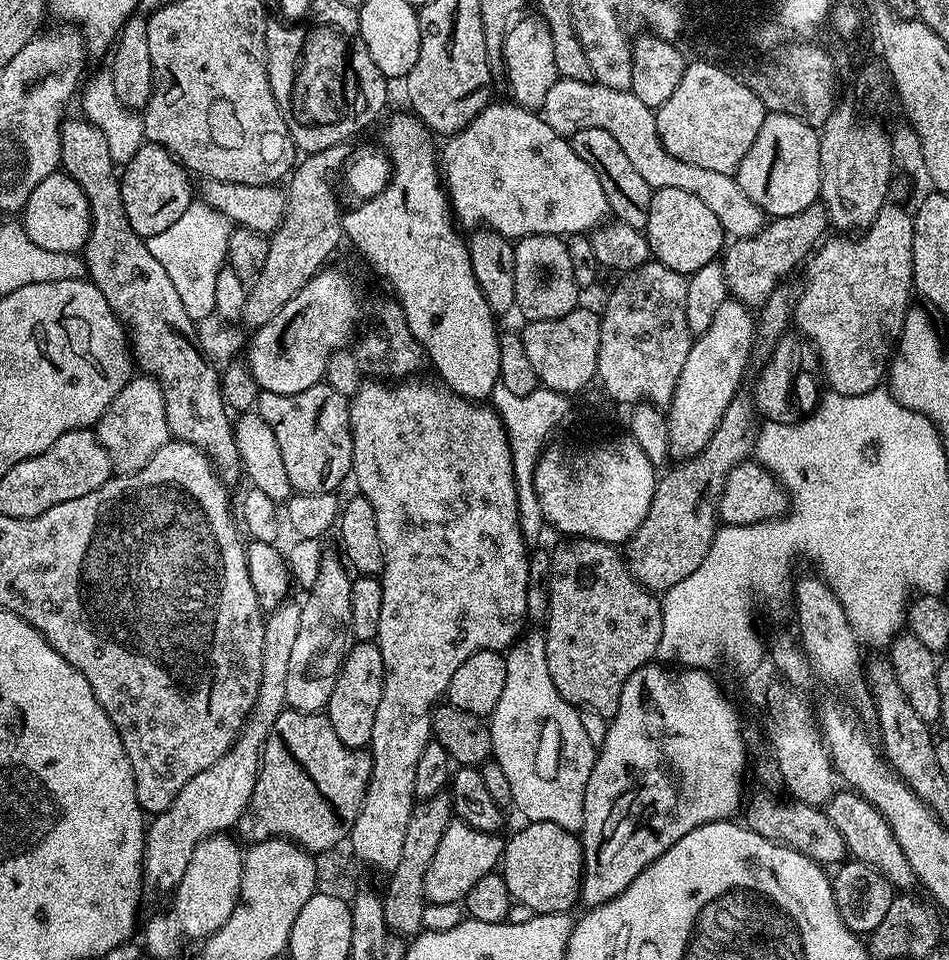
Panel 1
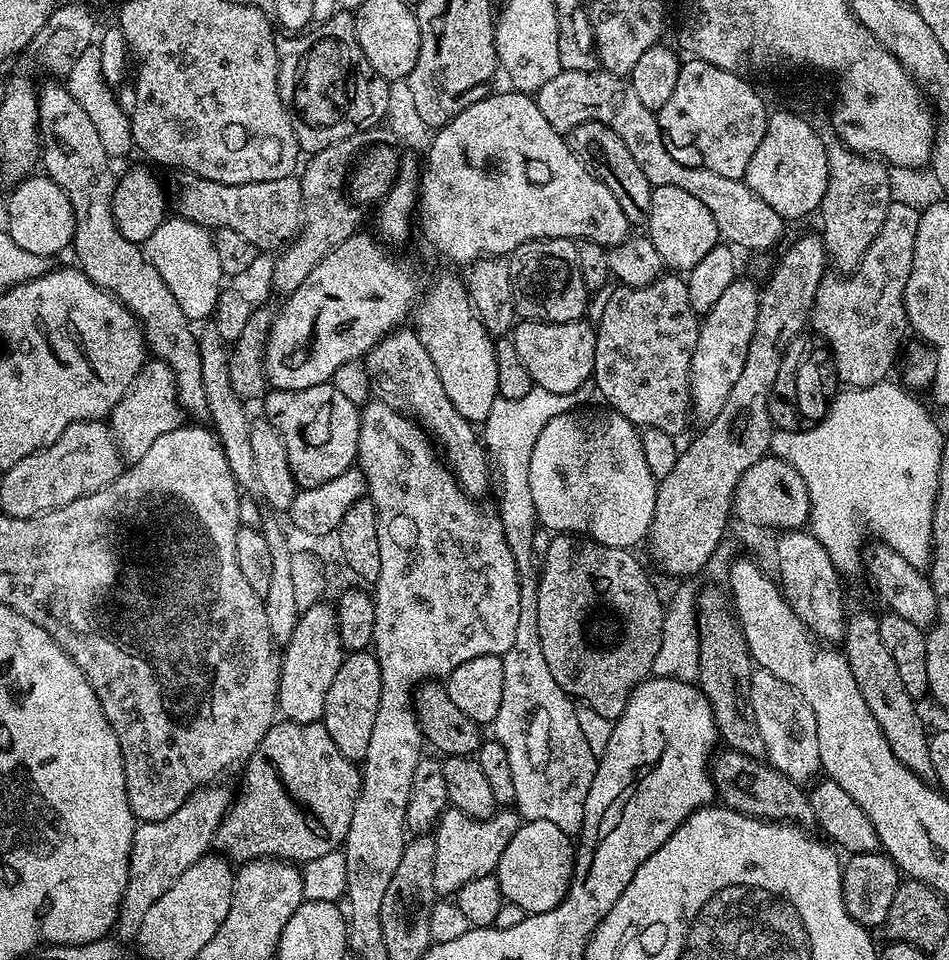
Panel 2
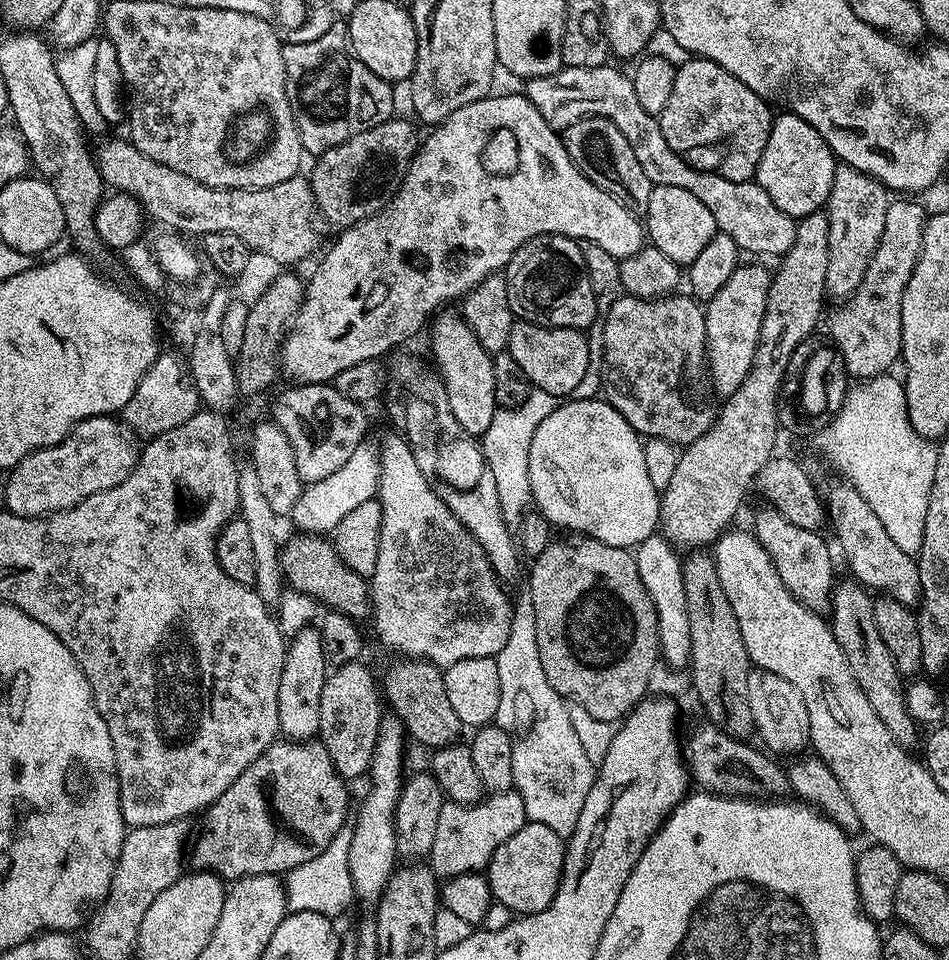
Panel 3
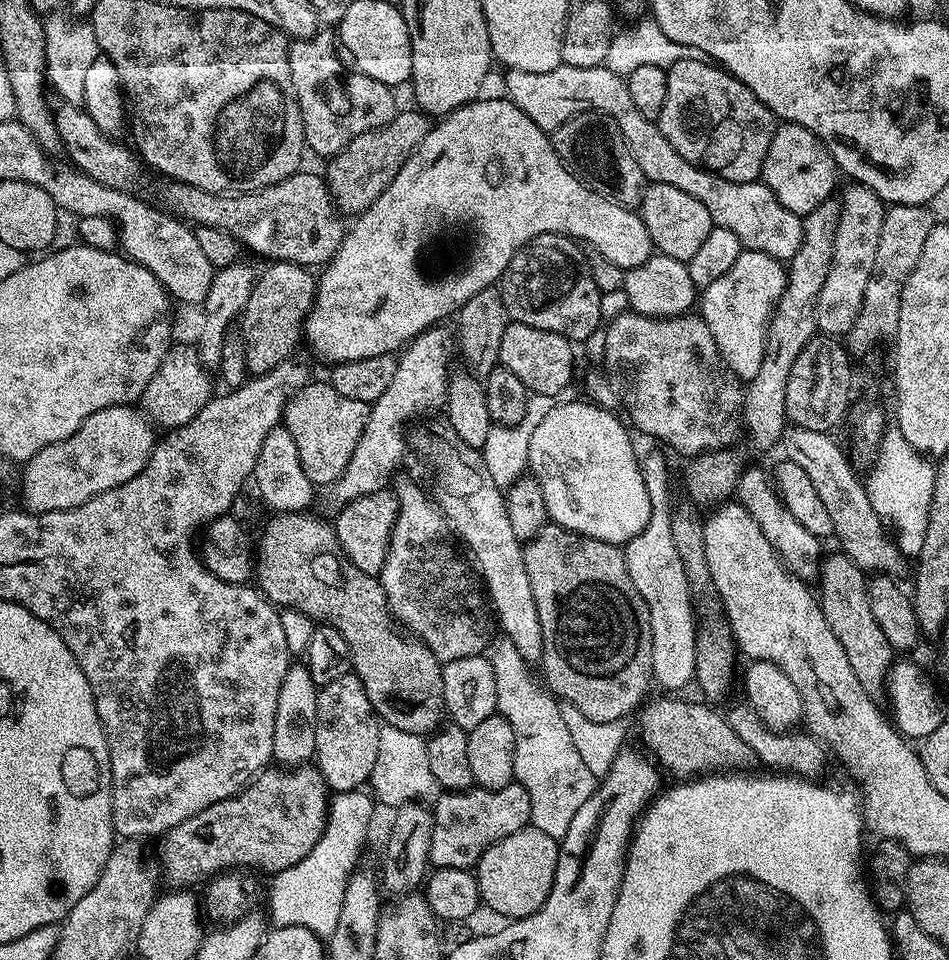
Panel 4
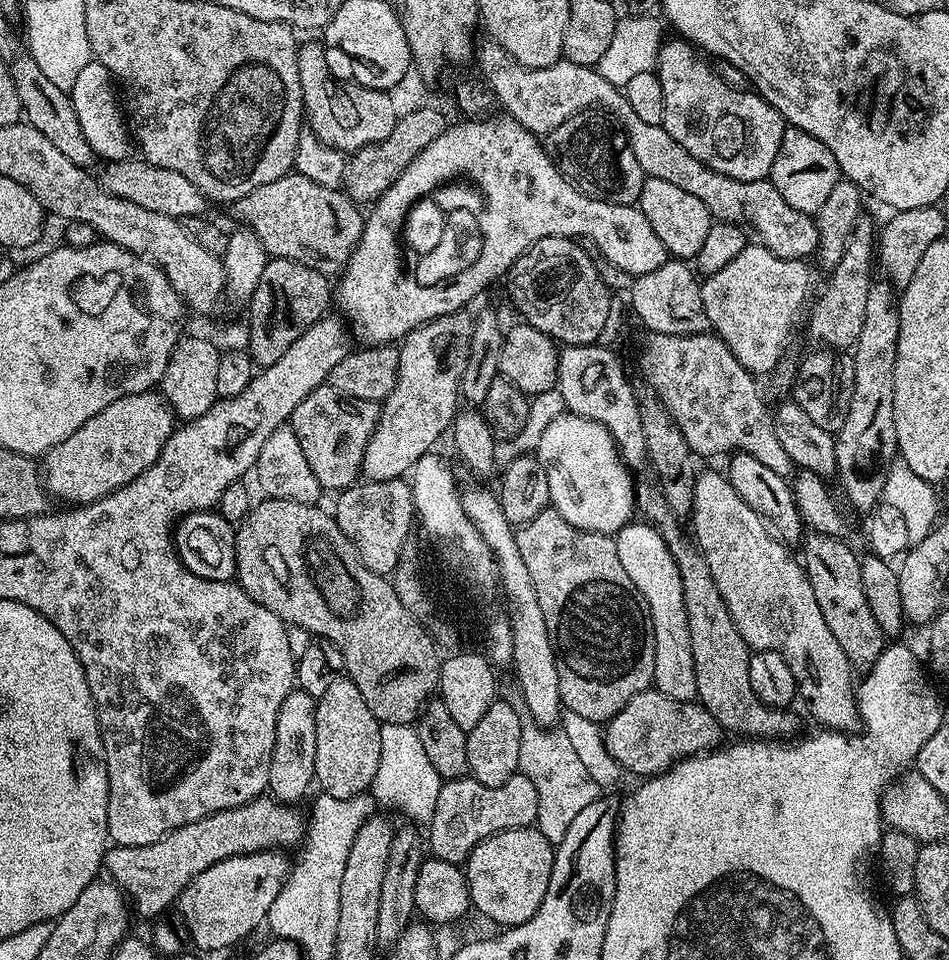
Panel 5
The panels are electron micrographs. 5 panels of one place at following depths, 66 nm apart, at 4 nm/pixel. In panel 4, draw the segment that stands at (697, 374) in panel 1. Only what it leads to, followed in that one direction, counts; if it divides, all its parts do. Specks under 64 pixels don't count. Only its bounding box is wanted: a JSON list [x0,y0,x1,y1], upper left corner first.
[698,251,788,382]

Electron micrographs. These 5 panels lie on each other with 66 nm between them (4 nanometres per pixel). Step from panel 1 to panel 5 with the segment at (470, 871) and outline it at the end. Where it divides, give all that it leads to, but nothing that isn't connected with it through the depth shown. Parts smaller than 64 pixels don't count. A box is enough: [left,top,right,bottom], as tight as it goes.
[426,774,538,865]

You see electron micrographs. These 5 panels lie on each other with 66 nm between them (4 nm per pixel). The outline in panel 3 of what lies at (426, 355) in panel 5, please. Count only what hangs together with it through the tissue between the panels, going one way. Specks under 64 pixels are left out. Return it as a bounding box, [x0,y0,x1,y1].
[290,442,380,535]

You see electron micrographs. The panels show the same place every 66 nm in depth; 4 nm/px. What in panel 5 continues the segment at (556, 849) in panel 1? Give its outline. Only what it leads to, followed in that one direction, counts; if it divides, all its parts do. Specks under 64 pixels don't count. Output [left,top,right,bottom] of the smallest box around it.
[466,828,556,926]

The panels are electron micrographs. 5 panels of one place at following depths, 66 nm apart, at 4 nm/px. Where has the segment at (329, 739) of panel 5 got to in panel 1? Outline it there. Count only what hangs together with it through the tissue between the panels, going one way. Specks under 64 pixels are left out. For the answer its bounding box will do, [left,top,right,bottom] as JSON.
[326,642,384,749]

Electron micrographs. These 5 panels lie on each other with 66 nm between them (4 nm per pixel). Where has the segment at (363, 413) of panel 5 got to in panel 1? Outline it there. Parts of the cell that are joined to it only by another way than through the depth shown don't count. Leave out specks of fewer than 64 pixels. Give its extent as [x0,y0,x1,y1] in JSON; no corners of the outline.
[254,382,352,493]

